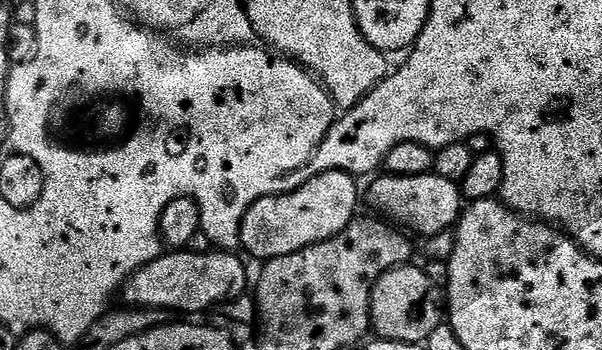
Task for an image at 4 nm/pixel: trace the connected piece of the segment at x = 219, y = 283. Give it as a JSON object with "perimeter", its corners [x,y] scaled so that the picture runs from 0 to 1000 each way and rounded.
{"perimeter":[[[279,717],[259,734],[248,757],[239,757],[221,780],[203,817],[204,869],[221,883],[284,883],[287,897],[332,894],[357,886],[370,860],[385,860],[405,823],[414,823],[412,769],[392,737],[385,717],[354,717],[350,723],[322,723],[317,717]]]}

